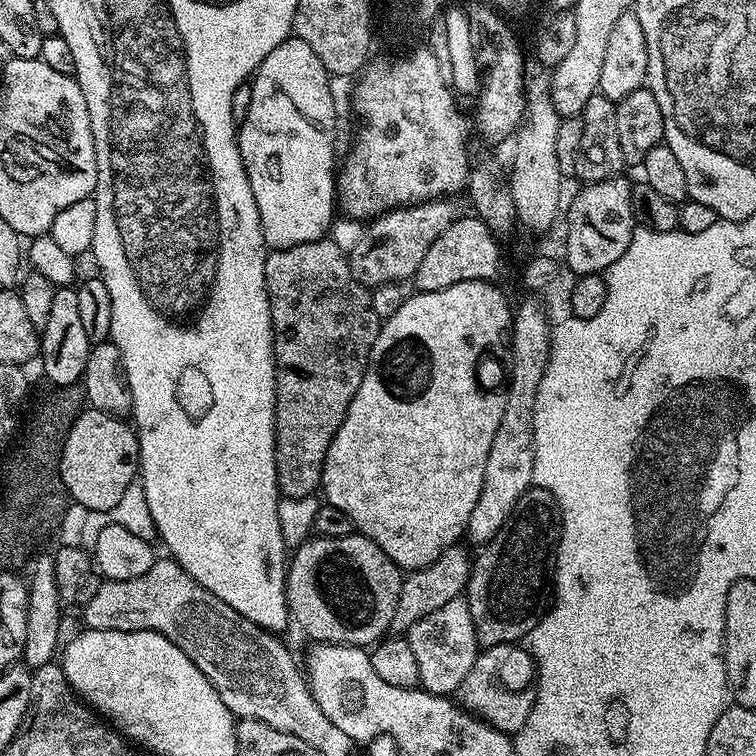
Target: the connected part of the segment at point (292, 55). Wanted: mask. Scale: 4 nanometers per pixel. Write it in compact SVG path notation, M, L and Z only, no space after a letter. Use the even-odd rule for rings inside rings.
M294 34L289 36L287 40L283 40L278 46L274 46L274 50L270 50L270 54L266 54L266 58L262 58L262 62L256 67L255 73L251 77L250 110L246 114L246 118L239 121L238 143L240 145L240 157L246 170L246 178L250 182L250 190L254 190L254 202L258 202L258 214L262 222L264 242L269 249L289 248L290 246L298 246L302 242L323 240L329 235L332 227L334 219L334 213L332 213L332 208L334 212L334 164L332 168L332 159L336 156L336 119L338 119L338 113L332 102L330 86L328 85L329 79L330 74L324 69L322 62L318 62L318 56L314 54L314 50L310 50L310 46L306 46L306 42L302 42Z

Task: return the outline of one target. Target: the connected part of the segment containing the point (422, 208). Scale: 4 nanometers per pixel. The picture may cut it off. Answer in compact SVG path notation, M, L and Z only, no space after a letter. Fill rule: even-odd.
M452 198L426 200L422 204L394 208L375 217L365 227L358 246L348 253L348 265L356 281L369 290L378 289L384 284L411 281L434 238L438 238L438 234L442 234L442 230L446 230L446 226L458 218L456 202Z

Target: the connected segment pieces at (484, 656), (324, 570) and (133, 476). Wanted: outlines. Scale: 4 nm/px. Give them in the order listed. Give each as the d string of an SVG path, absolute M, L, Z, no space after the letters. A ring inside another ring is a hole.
M499 644L484 648L479 653L462 686L458 690L458 703L472 715L480 717L499 732L515 734L526 726L530 710L536 701L536 663L527 647L515 644Z
M359 534L309 538L291 553L286 564L284 589L288 599L288 615L309 636L309 641L372 646L385 639L391 629L398 606L401 579L401 569L377 544L370 542L370 538Z
M89 407L69 434L60 466L62 482L75 503L77 500L88 512L111 511L126 488L138 480L140 443L135 427L127 419Z

